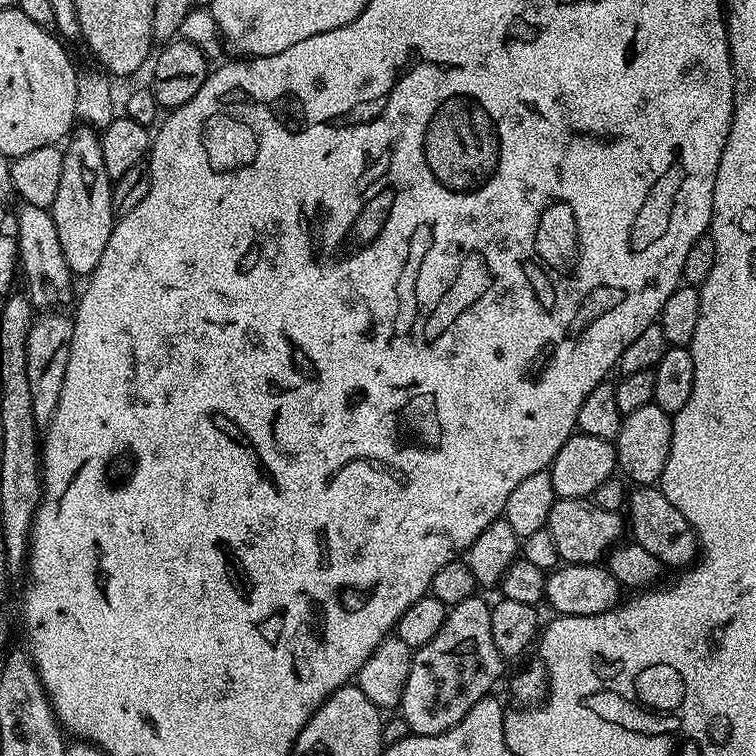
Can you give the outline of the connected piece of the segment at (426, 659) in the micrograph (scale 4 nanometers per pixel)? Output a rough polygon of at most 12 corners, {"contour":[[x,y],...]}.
{"contour":[[489,601],[448,608],[415,649],[398,712],[413,736],[450,730],[493,691]]}

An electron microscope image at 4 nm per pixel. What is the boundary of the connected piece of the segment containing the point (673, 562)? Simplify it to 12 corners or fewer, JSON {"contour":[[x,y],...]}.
{"contour":[[659,487],[627,493],[631,539],[669,569],[687,569],[698,541]]}

